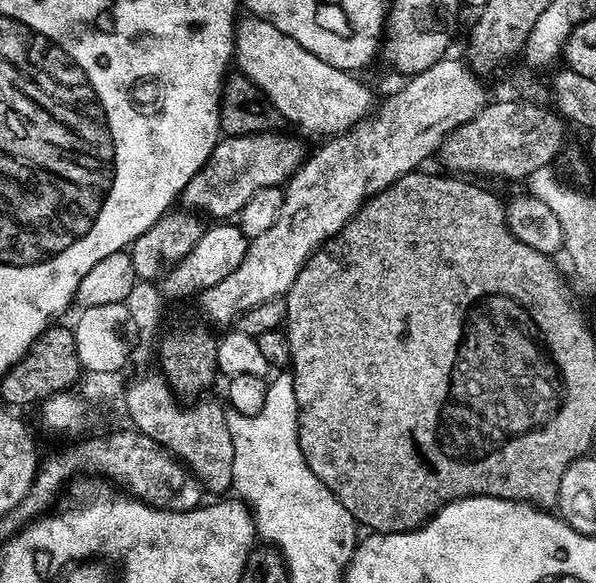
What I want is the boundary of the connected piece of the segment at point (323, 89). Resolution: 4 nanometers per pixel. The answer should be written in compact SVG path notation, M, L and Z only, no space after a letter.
M246 16L237 22L235 65L251 83L265 92L265 97L281 112L282 118L309 133L336 135L346 133L370 116L374 108L373 93L348 69L331 67L307 51L291 35L283 35L279 27Z

